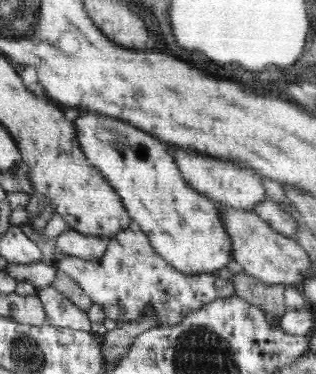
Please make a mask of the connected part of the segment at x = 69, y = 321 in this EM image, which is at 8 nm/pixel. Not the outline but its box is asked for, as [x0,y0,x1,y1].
[26,284,91,333]

